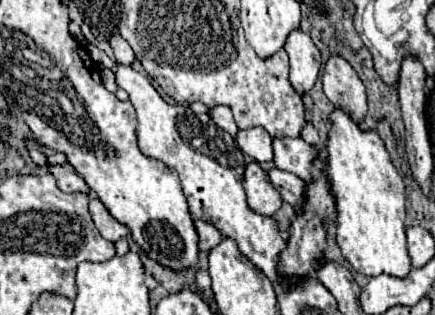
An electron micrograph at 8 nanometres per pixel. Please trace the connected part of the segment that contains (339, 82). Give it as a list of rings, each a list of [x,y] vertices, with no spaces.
[[[330,57],[324,71],[322,83],[326,97],[342,109],[354,123],[362,123],[366,117],[366,89],[348,61],[342,57]]]

